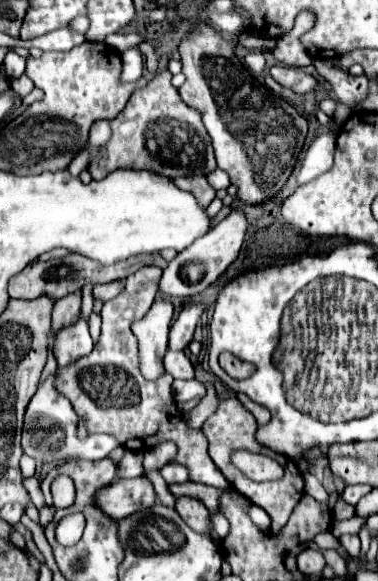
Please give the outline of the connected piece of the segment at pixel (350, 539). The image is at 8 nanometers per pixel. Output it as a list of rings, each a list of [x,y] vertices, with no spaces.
[[[341,535],[339,541],[349,555],[353,555],[353,557],[359,555],[359,537],[357,535]]]

